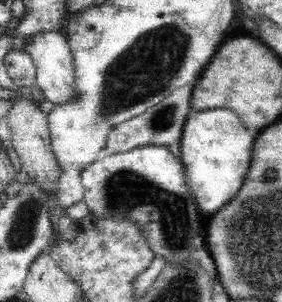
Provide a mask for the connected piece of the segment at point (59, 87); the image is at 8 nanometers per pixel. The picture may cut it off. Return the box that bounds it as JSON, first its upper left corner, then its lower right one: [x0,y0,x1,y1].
[23,32,76,106]

